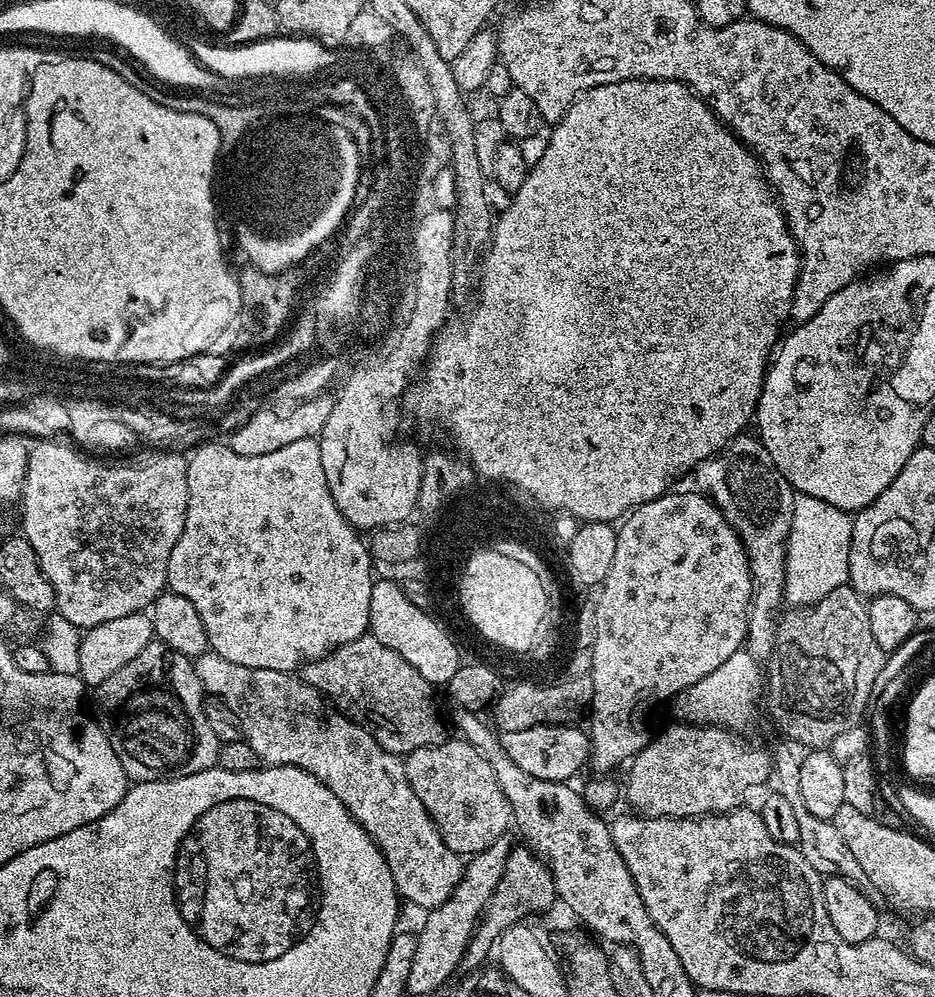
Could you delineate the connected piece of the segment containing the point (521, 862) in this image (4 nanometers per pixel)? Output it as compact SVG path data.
M514 846L506 858L506 870L502 874L502 882L494 890L490 902L484 907L484 915L480 917L476 931L464 951L460 963L461 969L475 970L489 963L494 952L496 940L508 927L527 921L531 912L547 913L557 903L554 878L547 864L527 846Z

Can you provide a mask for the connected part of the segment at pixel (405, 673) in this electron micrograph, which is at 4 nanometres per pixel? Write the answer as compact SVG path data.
M365 634L352 642L332 649L317 660L310 660L302 668L302 679L314 686L345 716L363 724L388 752L403 757L405 754L440 744L449 739L444 729L440 708L436 705L434 686L390 646L378 638Z

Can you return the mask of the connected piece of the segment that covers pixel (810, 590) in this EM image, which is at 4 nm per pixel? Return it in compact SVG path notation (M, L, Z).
M810 494L796 495L786 550L785 605L817 604L830 594L830 590L848 583L853 519L853 513L830 506L830 502L822 502L822 498L810 498Z

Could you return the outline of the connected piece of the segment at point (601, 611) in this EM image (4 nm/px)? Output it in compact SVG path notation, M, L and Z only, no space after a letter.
M669 490L650 502L639 504L623 517L622 523L616 528L618 547L614 549L614 562L610 565L610 574L606 574L604 583L599 585L600 597L596 596L594 600L597 610L597 633L594 637L593 666L590 673L594 686L590 709L590 717L592 716L590 768L593 768L591 771L596 774L611 773L613 771L611 768L618 767L620 763L623 765L639 754L650 739L648 715L651 714L652 708L658 707L663 700L671 701L682 690L686 690L686 686L694 686L694 682L699 682L701 678L706 678L706 674L718 670L718 666L722 666L722 662L726 662L730 654L745 647L748 638L748 617L752 610L752 571L744 543L732 529L722 510L718 510L718 506L709 500L705 493L699 490L676 491Z

